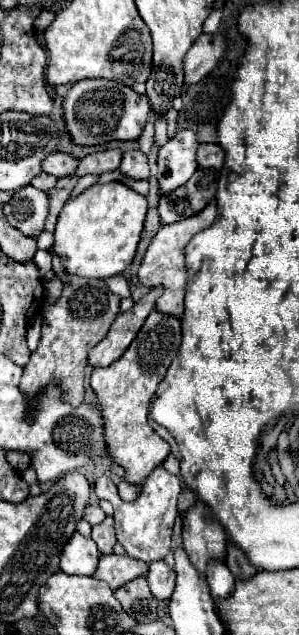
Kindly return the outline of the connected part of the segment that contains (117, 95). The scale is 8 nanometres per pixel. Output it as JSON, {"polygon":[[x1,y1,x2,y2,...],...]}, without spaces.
{"polygon":[[79,80,63,98,63,120,77,146,103,146,111,140,139,140,149,118,149,100,111,80]]}

